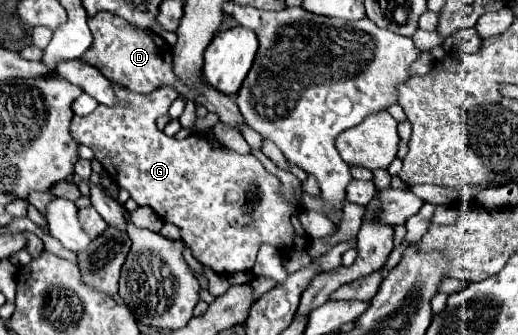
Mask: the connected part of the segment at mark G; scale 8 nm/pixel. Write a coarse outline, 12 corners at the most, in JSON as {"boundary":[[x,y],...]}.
{"boundary":[[113,83],[73,117],[137,205],[215,273],[305,249],[255,155],[157,129],[179,96]]}

